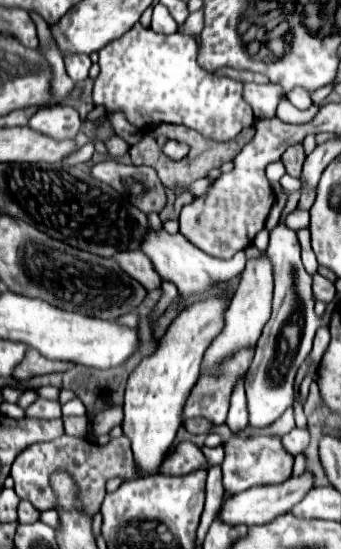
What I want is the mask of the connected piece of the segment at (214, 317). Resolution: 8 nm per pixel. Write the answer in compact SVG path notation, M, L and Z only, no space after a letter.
M210 297L184 309L170 323L156 353L152 357L146 357L128 379L122 429L124 435L130 439L134 463L142 477L156 475L172 447L172 441L182 425L184 403L194 383L198 381L202 353L208 349L218 329L222 329L222 309L226 309L226 305L228 301Z

